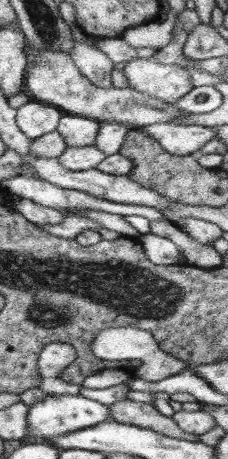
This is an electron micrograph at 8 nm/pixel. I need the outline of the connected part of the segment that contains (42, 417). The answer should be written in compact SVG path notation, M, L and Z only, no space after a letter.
M54 394L45 395L43 400L29 405L29 414L27 414L27 427L31 434L25 437L25 441L45 441L51 437L59 437L67 433L73 433L77 430L89 429L100 422L109 420L109 405L91 401L89 398L81 397L78 394Z

